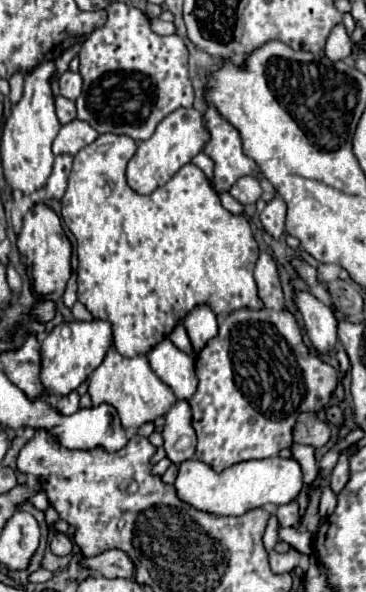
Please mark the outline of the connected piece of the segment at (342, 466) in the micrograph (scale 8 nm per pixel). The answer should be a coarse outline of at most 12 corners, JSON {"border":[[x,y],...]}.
{"border":[[347,450],[333,468],[329,482],[339,492],[349,482]]}

